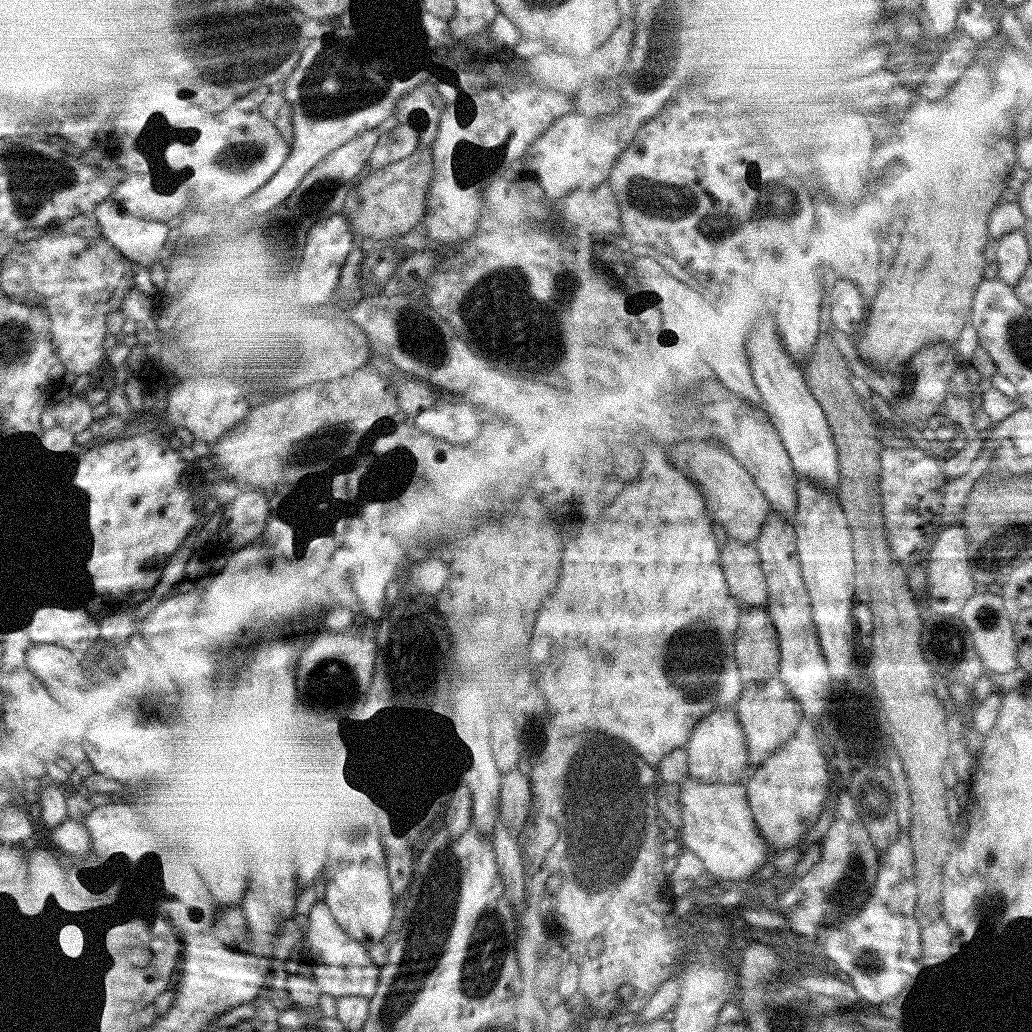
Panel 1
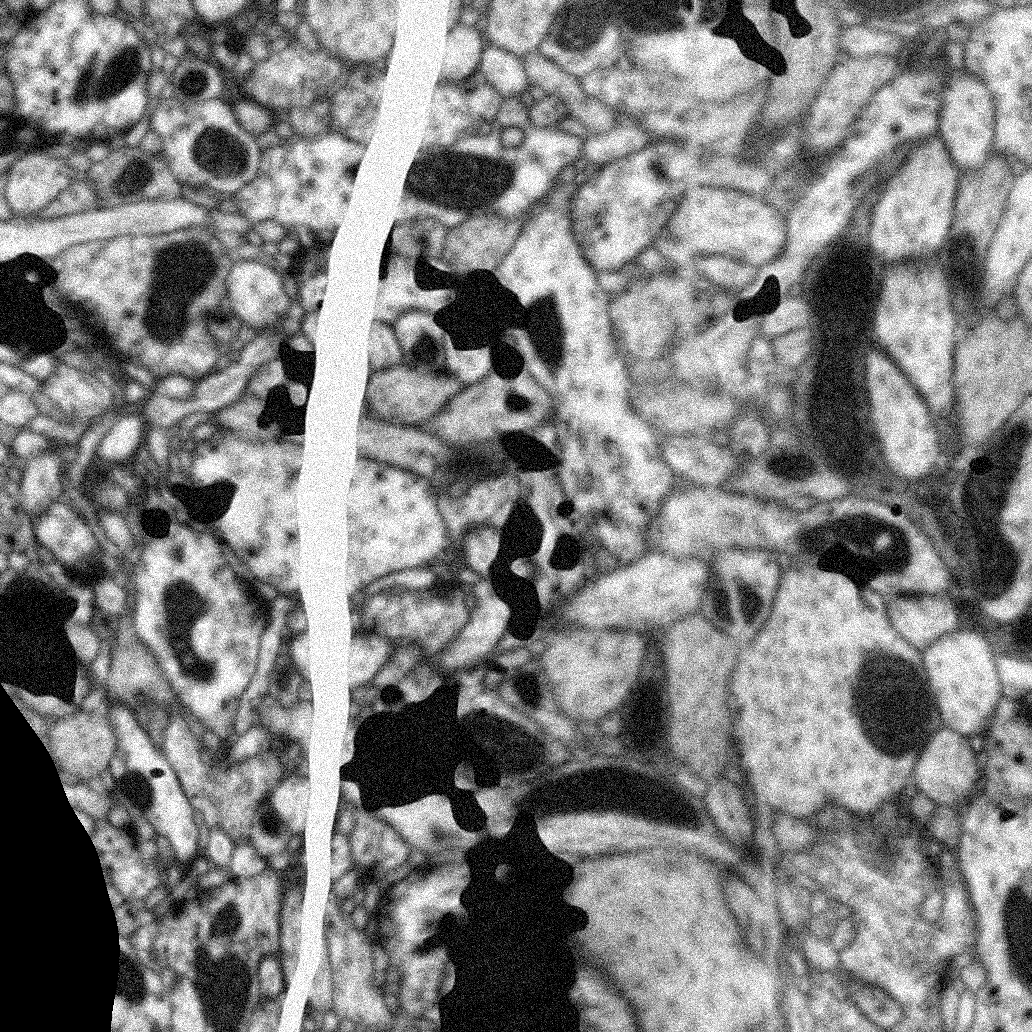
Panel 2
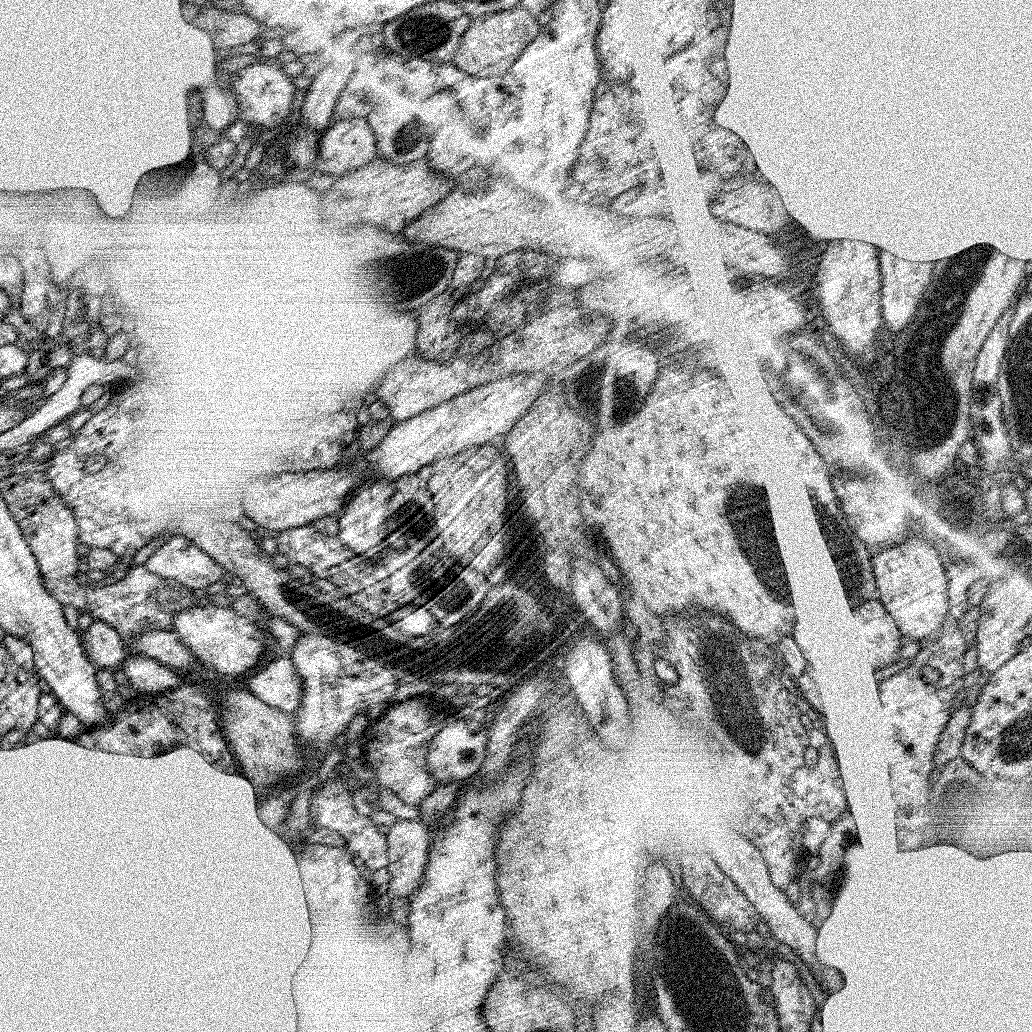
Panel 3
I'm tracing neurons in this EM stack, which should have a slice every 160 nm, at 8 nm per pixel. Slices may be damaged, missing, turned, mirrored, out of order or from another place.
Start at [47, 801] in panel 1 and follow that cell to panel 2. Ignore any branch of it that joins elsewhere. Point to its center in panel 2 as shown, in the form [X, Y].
[218, 846]

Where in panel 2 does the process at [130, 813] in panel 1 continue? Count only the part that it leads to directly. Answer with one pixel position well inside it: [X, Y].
[296, 802]

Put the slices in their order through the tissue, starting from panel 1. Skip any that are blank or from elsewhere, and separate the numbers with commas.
1, 3, 2

